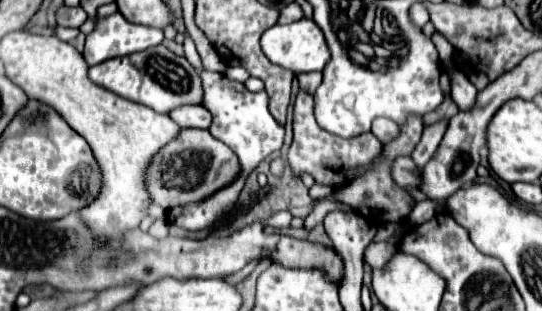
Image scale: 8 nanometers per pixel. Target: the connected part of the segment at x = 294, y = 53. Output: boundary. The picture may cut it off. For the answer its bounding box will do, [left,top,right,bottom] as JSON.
[261,18,331,74]

